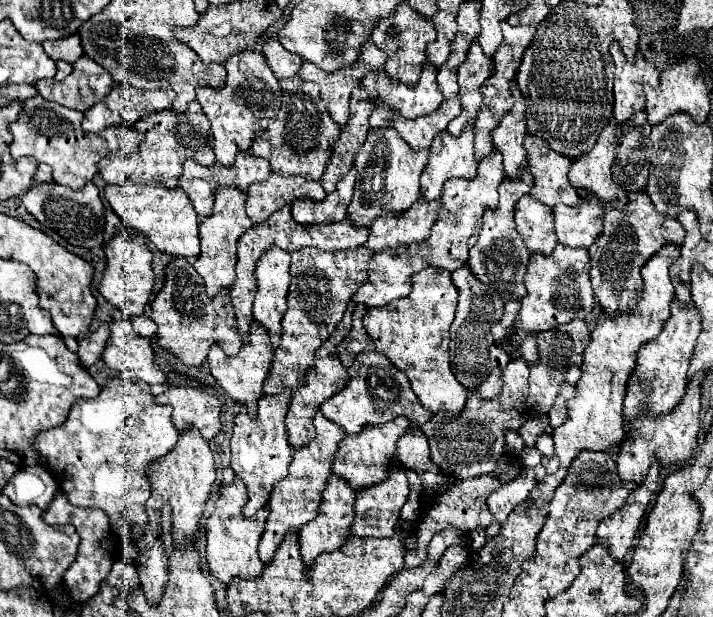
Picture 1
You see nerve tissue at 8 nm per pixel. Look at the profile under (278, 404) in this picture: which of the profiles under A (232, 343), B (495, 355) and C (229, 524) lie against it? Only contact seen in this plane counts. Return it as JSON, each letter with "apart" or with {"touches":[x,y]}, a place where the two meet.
{"A":"apart","B":"apart","C":{"touches":[248,499]}}

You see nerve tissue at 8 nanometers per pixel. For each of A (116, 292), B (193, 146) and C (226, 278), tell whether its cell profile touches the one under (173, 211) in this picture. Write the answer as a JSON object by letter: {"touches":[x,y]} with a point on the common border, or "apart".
{"A":{"touches":[143,234]},"B":{"touches":[143,183]},"C":{"touches":[198,238]}}

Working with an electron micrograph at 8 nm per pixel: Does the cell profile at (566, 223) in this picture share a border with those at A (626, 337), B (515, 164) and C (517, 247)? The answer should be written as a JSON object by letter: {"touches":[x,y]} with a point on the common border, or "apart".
{"A":"apart","B":"apart","C":"apart"}

